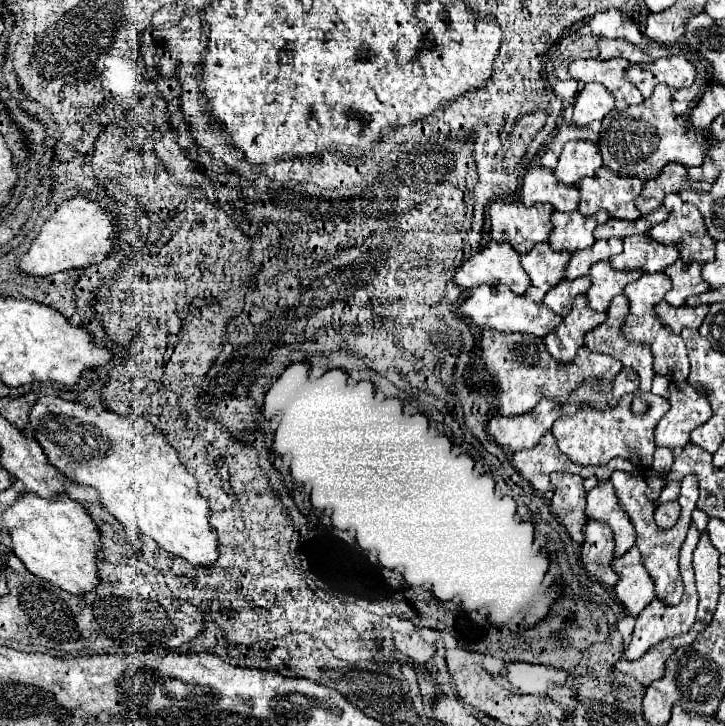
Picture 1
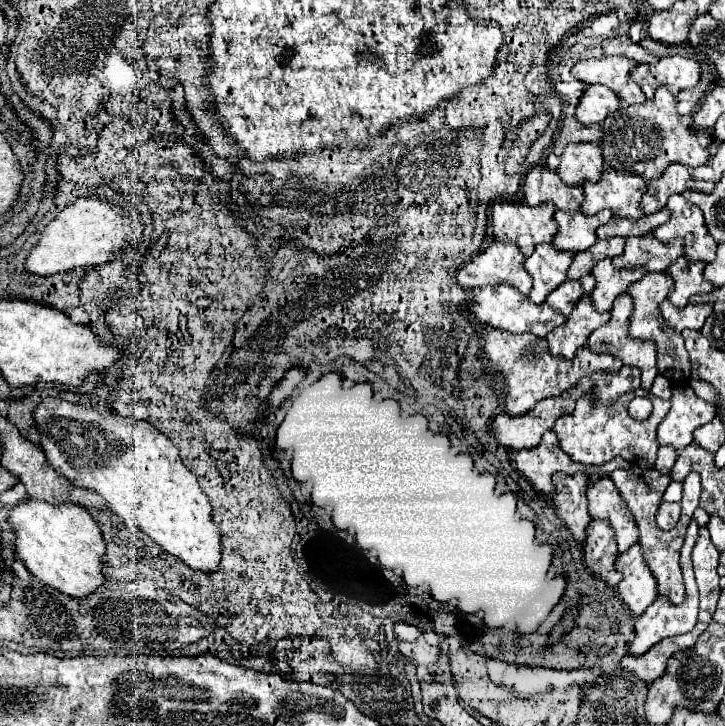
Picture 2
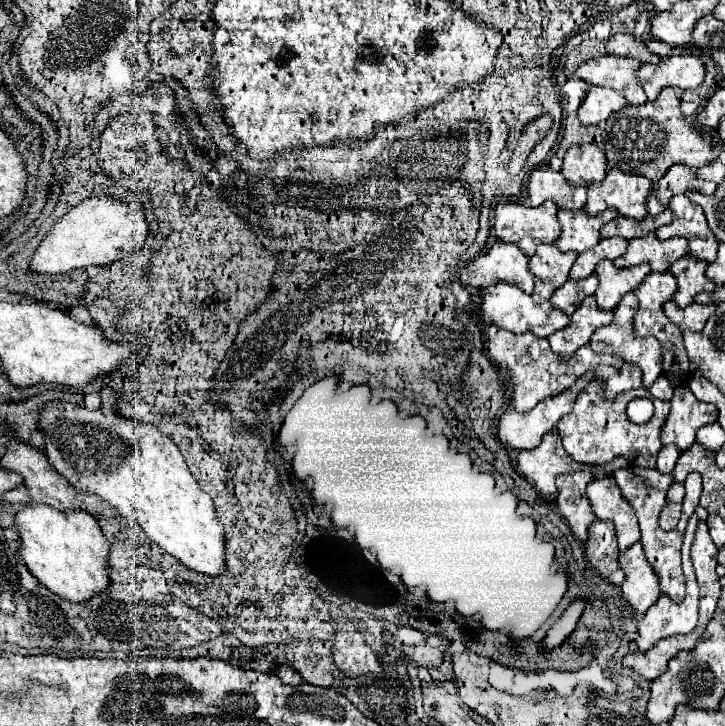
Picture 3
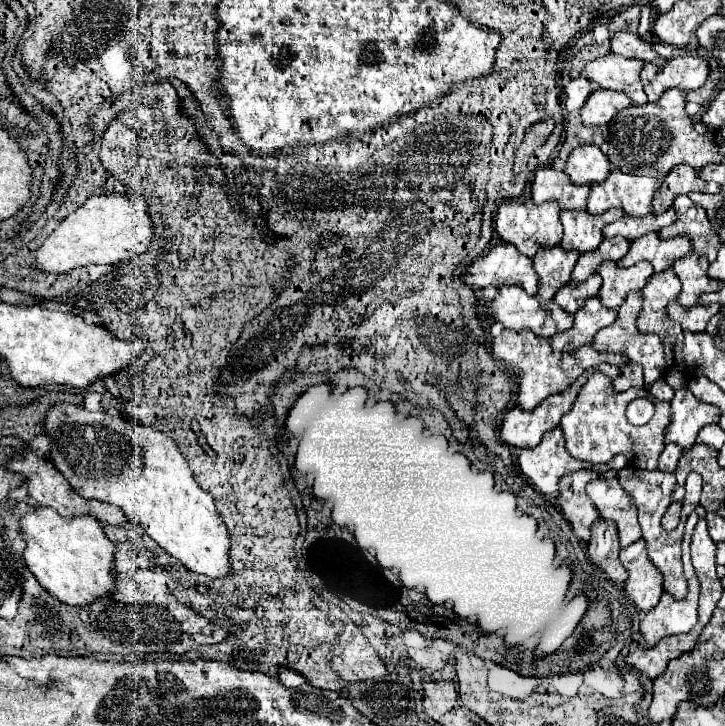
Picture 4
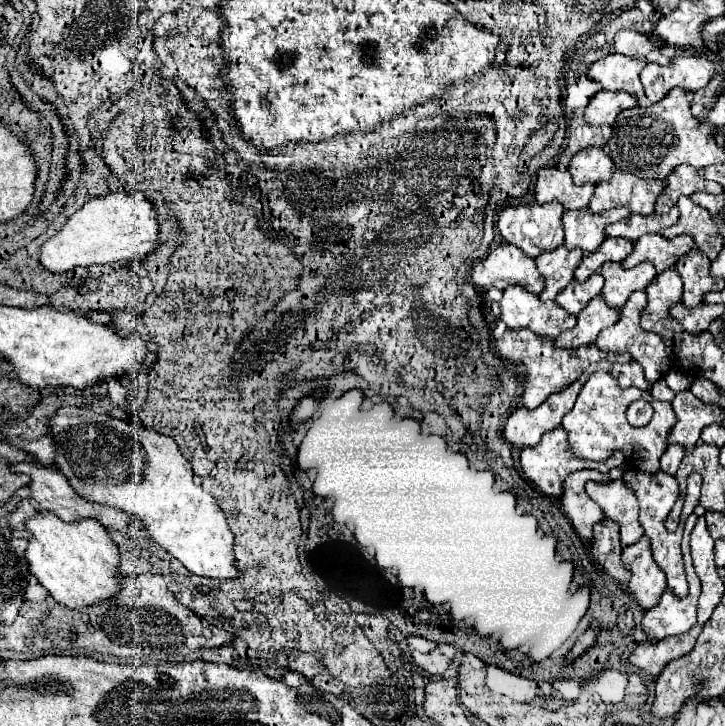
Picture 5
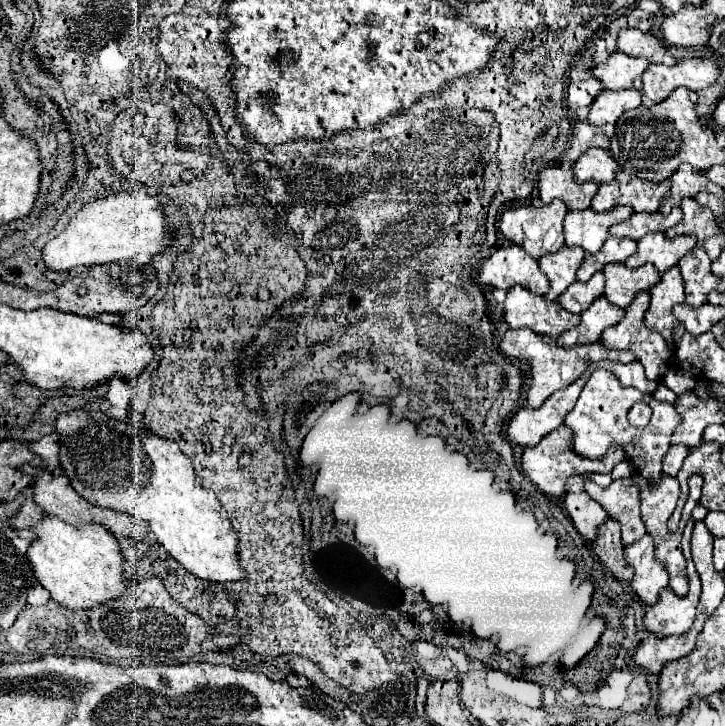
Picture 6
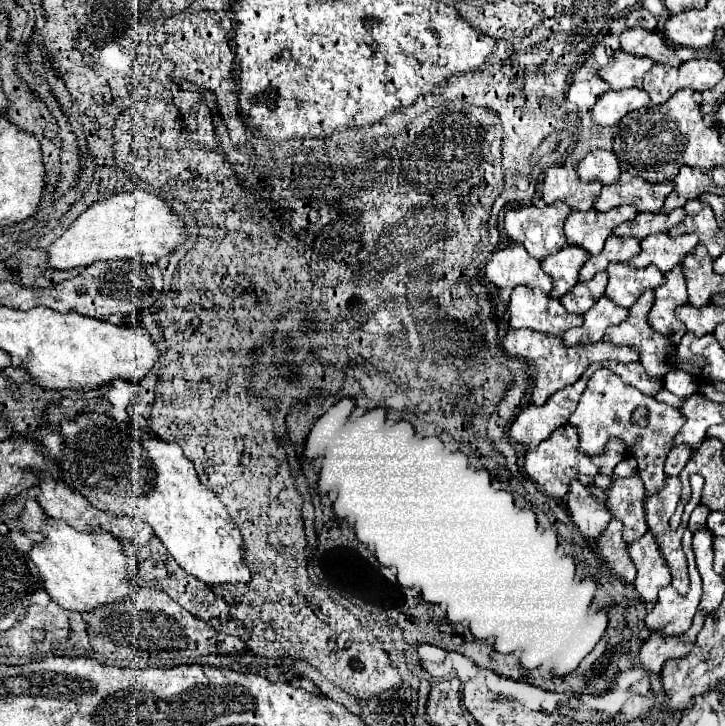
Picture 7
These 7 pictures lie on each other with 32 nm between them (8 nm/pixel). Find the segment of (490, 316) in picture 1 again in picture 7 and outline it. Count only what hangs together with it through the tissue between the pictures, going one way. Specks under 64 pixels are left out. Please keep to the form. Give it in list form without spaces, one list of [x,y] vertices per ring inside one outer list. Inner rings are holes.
[[[524,286],[512,290],[506,306],[510,312],[510,328],[532,328],[542,334],[558,336],[582,324],[582,316],[566,312],[560,300],[552,300],[548,294],[532,292]]]

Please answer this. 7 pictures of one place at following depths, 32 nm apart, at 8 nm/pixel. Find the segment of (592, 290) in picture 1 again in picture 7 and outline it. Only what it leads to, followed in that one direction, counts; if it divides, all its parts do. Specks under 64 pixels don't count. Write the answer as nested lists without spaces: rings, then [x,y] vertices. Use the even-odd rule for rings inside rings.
[[[626,262],[608,264],[608,286],[606,296],[618,306],[630,308],[636,302],[636,296],[648,288],[656,288],[664,282],[664,274],[656,266],[630,268]]]

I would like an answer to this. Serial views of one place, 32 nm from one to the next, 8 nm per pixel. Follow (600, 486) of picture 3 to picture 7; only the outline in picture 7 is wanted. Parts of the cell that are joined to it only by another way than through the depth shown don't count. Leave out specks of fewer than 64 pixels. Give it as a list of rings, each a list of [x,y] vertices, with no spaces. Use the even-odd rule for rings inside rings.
[[[638,474],[632,478],[616,478],[610,488],[602,490],[594,484],[586,486],[592,496],[598,500],[604,500],[606,508],[612,512],[612,516],[620,522],[624,522],[622,538],[626,544],[632,544],[634,540],[640,540],[648,526],[644,520],[642,500],[644,500],[644,486]]]

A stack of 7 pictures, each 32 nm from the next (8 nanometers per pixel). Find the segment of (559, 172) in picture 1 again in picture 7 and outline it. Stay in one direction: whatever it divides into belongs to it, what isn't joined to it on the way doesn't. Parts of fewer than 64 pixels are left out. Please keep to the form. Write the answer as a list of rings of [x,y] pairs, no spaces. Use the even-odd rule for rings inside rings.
[[[592,150],[578,162],[576,172],[582,182],[596,180],[602,184],[612,184],[620,174],[620,166],[610,150]]]

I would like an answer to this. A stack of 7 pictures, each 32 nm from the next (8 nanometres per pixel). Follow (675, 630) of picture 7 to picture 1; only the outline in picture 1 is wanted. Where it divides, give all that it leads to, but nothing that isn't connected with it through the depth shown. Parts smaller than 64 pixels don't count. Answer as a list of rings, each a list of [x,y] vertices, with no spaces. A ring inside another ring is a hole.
[[[692,524],[690,530],[688,530],[688,536],[680,548],[680,574],[682,574],[682,580],[684,580],[684,596],[682,596],[682,602],[678,606],[666,606],[666,604],[660,604],[660,600],[652,600],[636,618],[636,626],[634,626],[634,632],[632,632],[632,640],[630,644],[624,648],[622,652],[622,658],[624,660],[638,660],[642,654],[646,654],[652,646],[660,644],[662,640],[668,640],[668,638],[674,638],[674,636],[682,636],[686,634],[692,624],[694,624],[694,618],[696,618],[696,604],[698,604],[698,594],[696,594],[696,586],[694,586],[694,566],[692,566],[692,554],[696,550],[696,544],[698,544],[698,530],[696,526]]]

